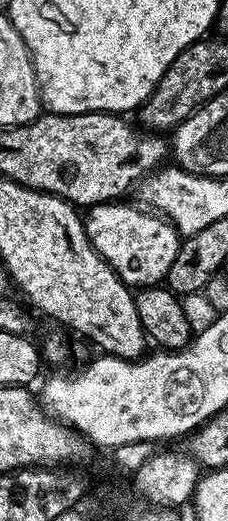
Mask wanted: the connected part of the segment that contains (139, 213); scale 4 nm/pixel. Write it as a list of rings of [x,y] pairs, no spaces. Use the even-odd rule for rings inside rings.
[[[125,203],[94,205],[86,212],[89,214],[84,214],[87,239],[93,244],[93,250],[117,272],[117,278],[124,281],[126,285],[148,287],[162,284],[168,278],[171,263],[175,263],[175,255],[179,251],[182,238],[164,216],[146,211],[136,204],[133,204],[134,206],[121,204]]]

